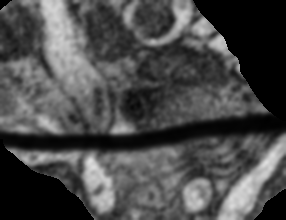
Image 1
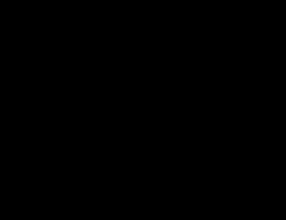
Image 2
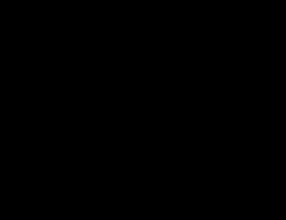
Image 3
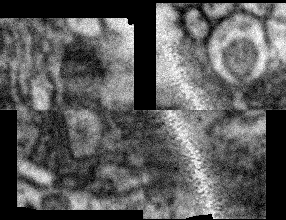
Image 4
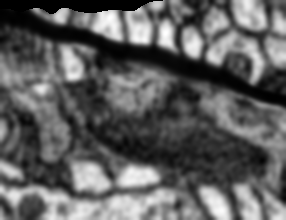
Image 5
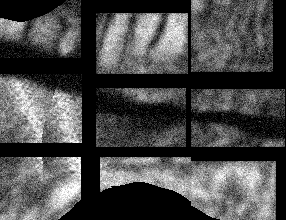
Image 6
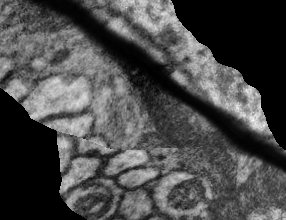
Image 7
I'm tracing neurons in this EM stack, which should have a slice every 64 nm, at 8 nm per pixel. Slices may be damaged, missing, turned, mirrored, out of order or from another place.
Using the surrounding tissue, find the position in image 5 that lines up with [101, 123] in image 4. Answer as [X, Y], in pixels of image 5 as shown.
[75, 125]

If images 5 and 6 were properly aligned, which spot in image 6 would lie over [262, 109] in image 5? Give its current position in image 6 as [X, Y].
[6, 130]

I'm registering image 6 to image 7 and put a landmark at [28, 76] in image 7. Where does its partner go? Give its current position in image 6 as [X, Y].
[197, 23]

